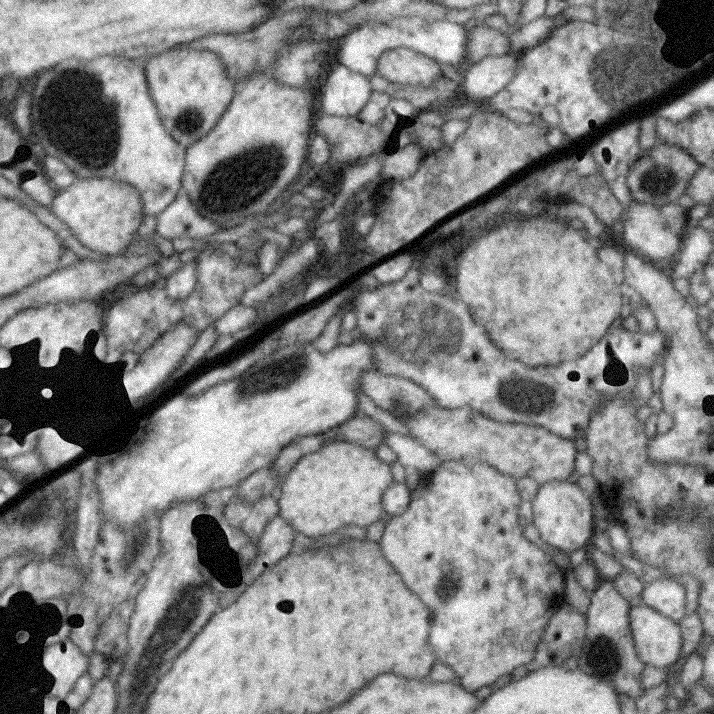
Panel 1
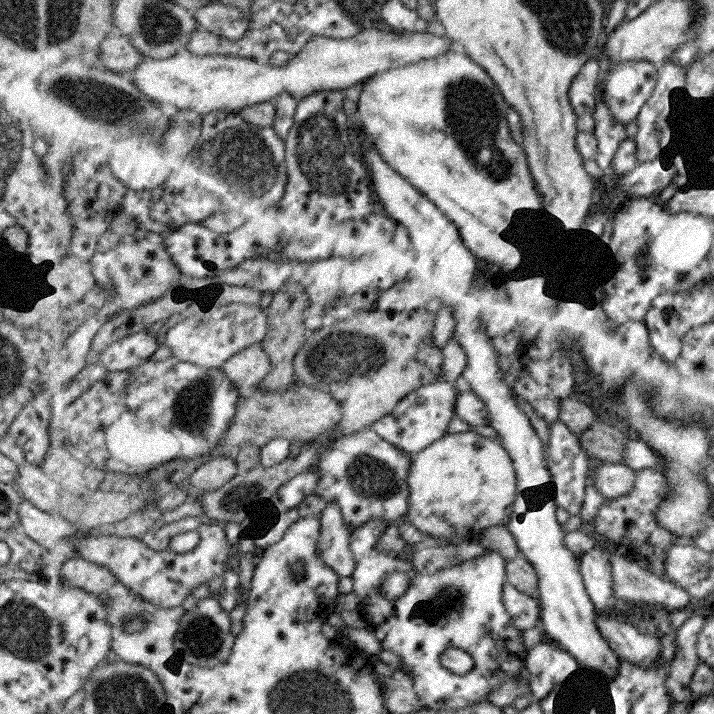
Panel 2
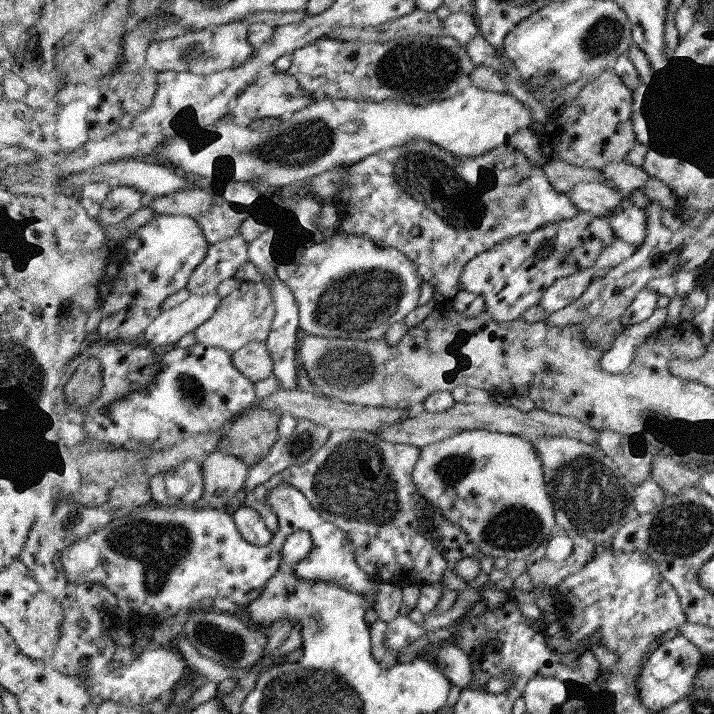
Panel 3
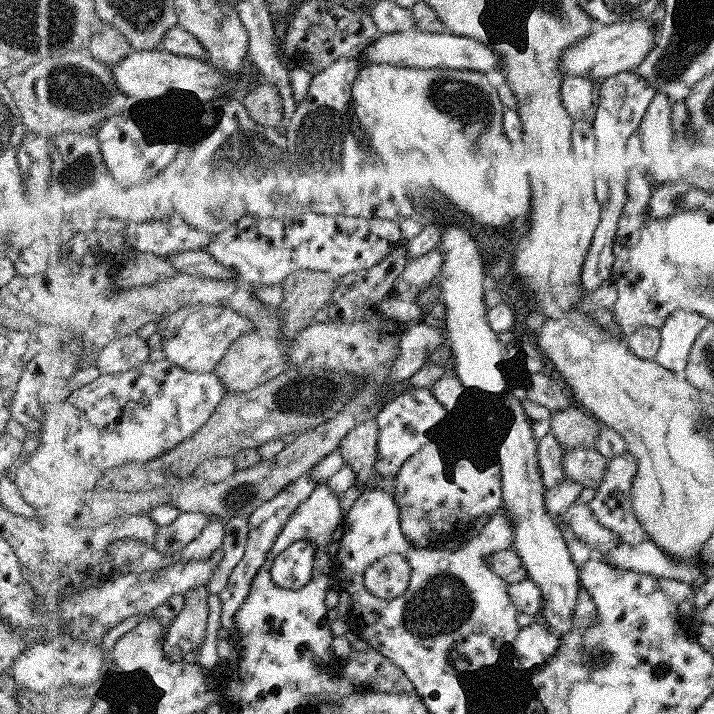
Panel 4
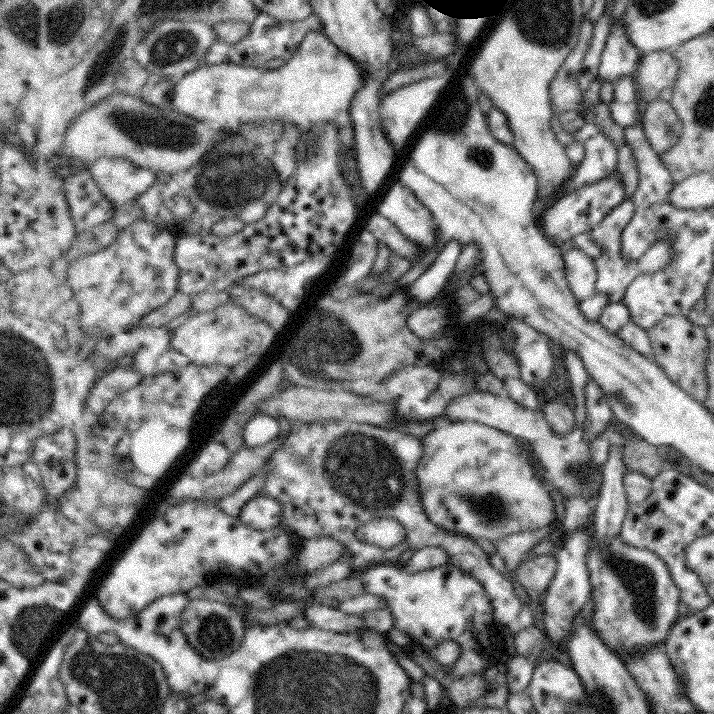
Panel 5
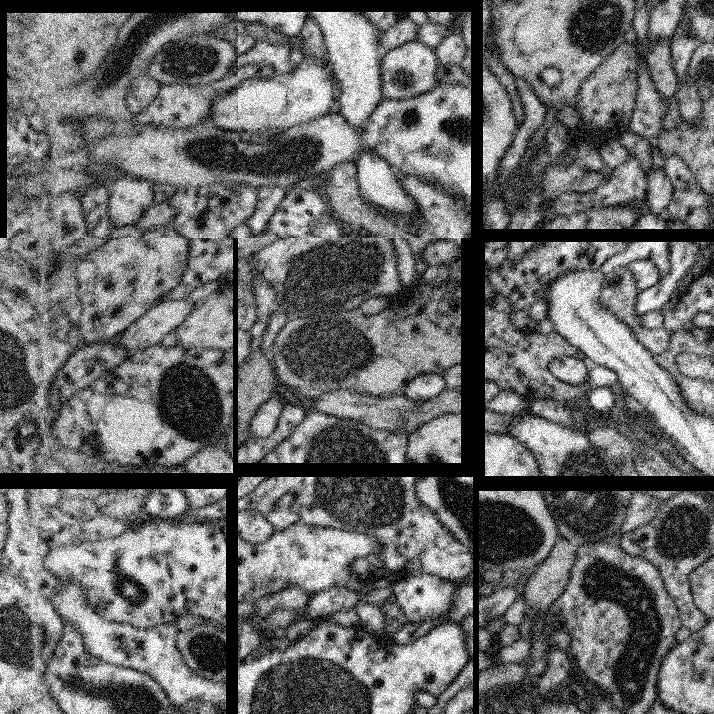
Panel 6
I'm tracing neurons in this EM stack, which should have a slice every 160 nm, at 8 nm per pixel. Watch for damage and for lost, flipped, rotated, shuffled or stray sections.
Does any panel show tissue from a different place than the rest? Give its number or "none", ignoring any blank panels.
1

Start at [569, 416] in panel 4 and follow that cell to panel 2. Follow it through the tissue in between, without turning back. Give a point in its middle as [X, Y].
[606, 442]

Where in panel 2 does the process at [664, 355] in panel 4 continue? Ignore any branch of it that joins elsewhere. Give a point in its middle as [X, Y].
[672, 315]

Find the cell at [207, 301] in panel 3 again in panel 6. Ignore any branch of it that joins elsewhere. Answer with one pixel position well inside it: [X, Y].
[164, 318]

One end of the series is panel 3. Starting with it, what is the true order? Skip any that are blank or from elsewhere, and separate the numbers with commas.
3, 6, 5, 2, 4

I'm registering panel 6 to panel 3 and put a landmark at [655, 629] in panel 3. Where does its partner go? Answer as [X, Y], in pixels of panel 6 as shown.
[658, 644]

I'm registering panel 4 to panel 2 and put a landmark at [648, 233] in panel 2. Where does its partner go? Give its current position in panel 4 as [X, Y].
[661, 235]

